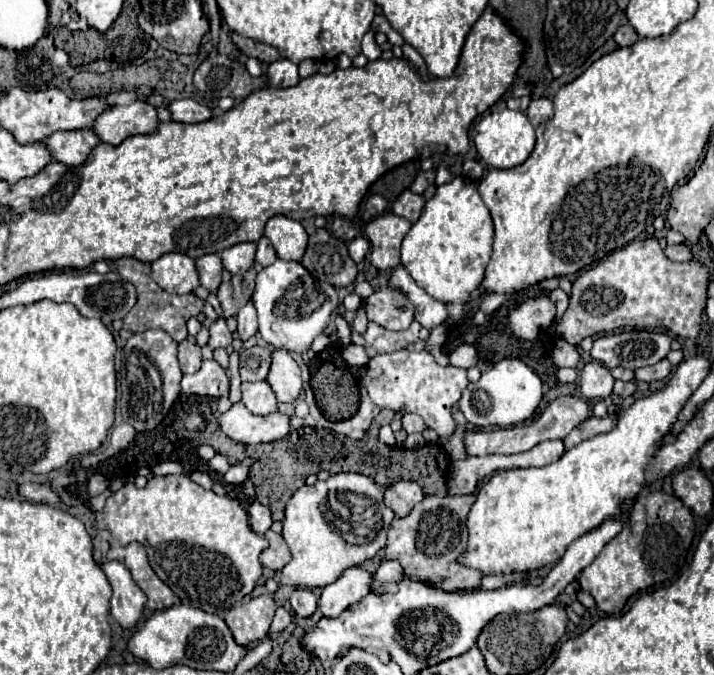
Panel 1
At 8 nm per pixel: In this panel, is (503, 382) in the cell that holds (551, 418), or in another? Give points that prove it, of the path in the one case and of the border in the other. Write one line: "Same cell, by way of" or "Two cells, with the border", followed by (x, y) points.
Two cells, with the border (499, 428), (508, 428), (509, 426), (527, 423), (537, 415)

